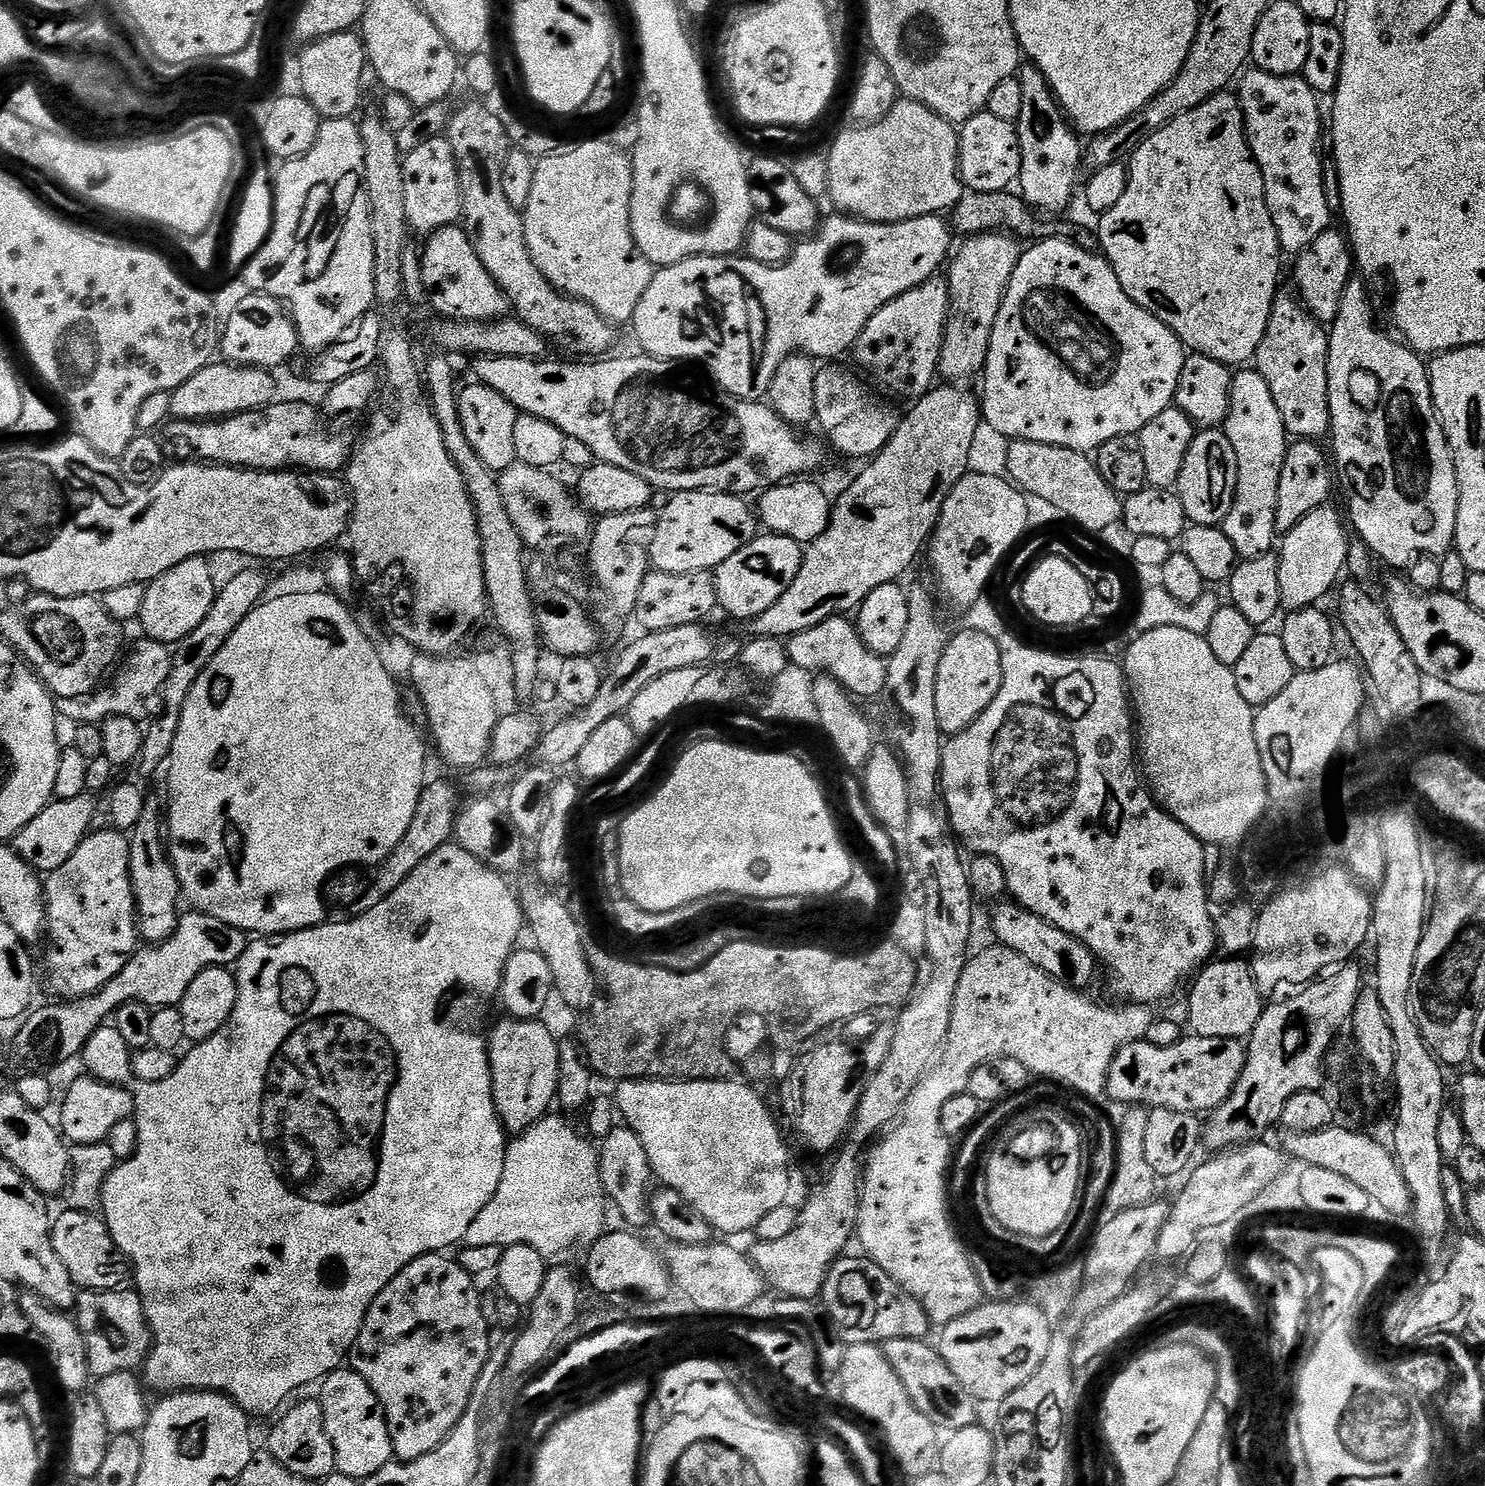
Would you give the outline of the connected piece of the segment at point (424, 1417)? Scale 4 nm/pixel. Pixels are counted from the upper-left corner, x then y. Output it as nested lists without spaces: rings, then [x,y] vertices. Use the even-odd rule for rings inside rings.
[[[429,1252],[426,1256],[414,1258],[414,1262],[410,1262],[398,1275],[390,1278],[386,1290],[382,1290],[382,1294],[378,1294],[378,1298],[374,1298],[374,1302],[362,1322],[362,1330],[358,1334],[354,1346],[348,1351],[347,1363],[353,1372],[362,1374],[362,1378],[366,1378],[366,1386],[370,1386],[370,1390],[374,1390],[374,1394],[382,1406],[384,1421],[392,1443],[392,1455],[400,1462],[414,1462],[418,1458],[422,1458],[422,1454],[430,1454],[430,1450],[434,1450],[438,1446],[442,1446],[442,1442],[446,1442],[446,1438],[454,1430],[454,1426],[458,1426],[462,1414],[466,1414],[474,1390],[478,1386],[478,1378],[488,1361],[488,1354],[494,1347],[494,1340],[488,1337],[488,1320],[484,1317],[484,1304],[480,1301],[479,1290],[476,1289],[477,1281],[461,1266],[459,1259],[452,1257],[451,1260],[448,1256],[451,1255]]]

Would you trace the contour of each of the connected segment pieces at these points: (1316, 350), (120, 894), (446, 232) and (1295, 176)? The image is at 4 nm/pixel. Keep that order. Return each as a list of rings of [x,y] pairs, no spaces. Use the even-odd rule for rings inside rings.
[[[1285,290],[1277,291],[1276,301],[1272,307],[1272,317],[1266,326],[1266,334],[1262,338],[1262,342],[1258,346],[1254,357],[1254,367],[1256,371],[1262,374],[1262,378],[1266,378],[1266,386],[1270,386],[1270,394],[1274,394],[1274,402],[1278,405],[1278,411],[1282,413],[1282,422],[1286,426],[1289,437],[1320,442],[1323,441],[1323,436],[1325,439],[1325,437],[1329,435],[1332,427],[1332,423],[1330,422],[1330,406],[1328,405],[1328,332],[1326,331],[1325,325],[1314,319],[1311,312],[1304,307],[1295,291],[1284,291]]]
[[[93,830],[89,832],[87,838],[78,846],[78,850],[74,850],[74,854],[70,854],[70,859],[67,860],[66,866],[47,873],[46,876],[46,883],[44,884],[46,936],[47,939],[52,939],[52,945],[48,948],[48,988],[56,995],[53,997],[59,998],[64,1002],[81,1000],[84,996],[93,996],[99,988],[106,986],[106,982],[110,982],[110,978],[114,978],[114,974],[118,974],[124,969],[128,957],[133,956],[138,947],[136,899],[134,898],[132,879],[130,878],[130,846],[128,845],[128,836],[123,832],[117,832],[115,830],[107,831],[108,832],[99,832],[99,830]]]
[[[463,227],[439,228],[427,240],[428,245],[423,245],[421,255],[422,282],[428,291],[428,304],[437,312],[437,317],[446,320],[499,320],[509,315],[510,305],[506,294],[498,286],[498,282],[490,278],[486,266],[482,266],[482,258],[478,258]]]
[[[1248,70],[1243,73],[1239,84],[1238,99],[1240,109],[1244,111],[1244,132],[1248,136],[1252,156],[1262,170],[1266,206],[1270,210],[1270,218],[1274,218],[1274,230],[1278,230],[1280,251],[1284,254],[1302,253],[1310,246],[1310,242],[1314,242],[1314,238],[1333,227],[1332,208],[1328,205],[1328,192],[1324,189],[1324,164],[1320,161],[1318,93],[1307,84],[1303,75],[1279,76]]]

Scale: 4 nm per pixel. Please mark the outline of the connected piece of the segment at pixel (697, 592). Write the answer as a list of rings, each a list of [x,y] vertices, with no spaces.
[[[652,570],[646,582],[642,582],[642,590],[638,593],[634,620],[641,624],[644,632],[657,632],[707,621],[707,616],[717,611],[717,608],[716,581],[711,571],[666,574]]]

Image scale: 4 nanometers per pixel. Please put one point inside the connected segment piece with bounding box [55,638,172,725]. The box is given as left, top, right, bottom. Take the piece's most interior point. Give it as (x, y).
(133, 693)

